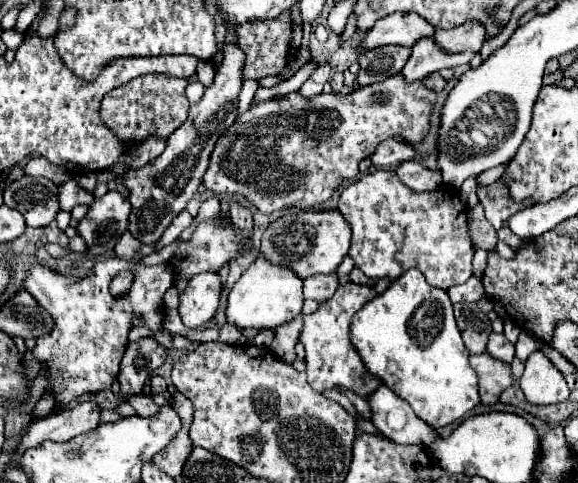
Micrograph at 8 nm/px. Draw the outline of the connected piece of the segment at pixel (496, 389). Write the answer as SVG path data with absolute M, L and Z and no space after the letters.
M488 353L470 355L470 365L480 377L480 399L482 405L494 405L504 389L508 389L512 381L510 365L490 357Z

